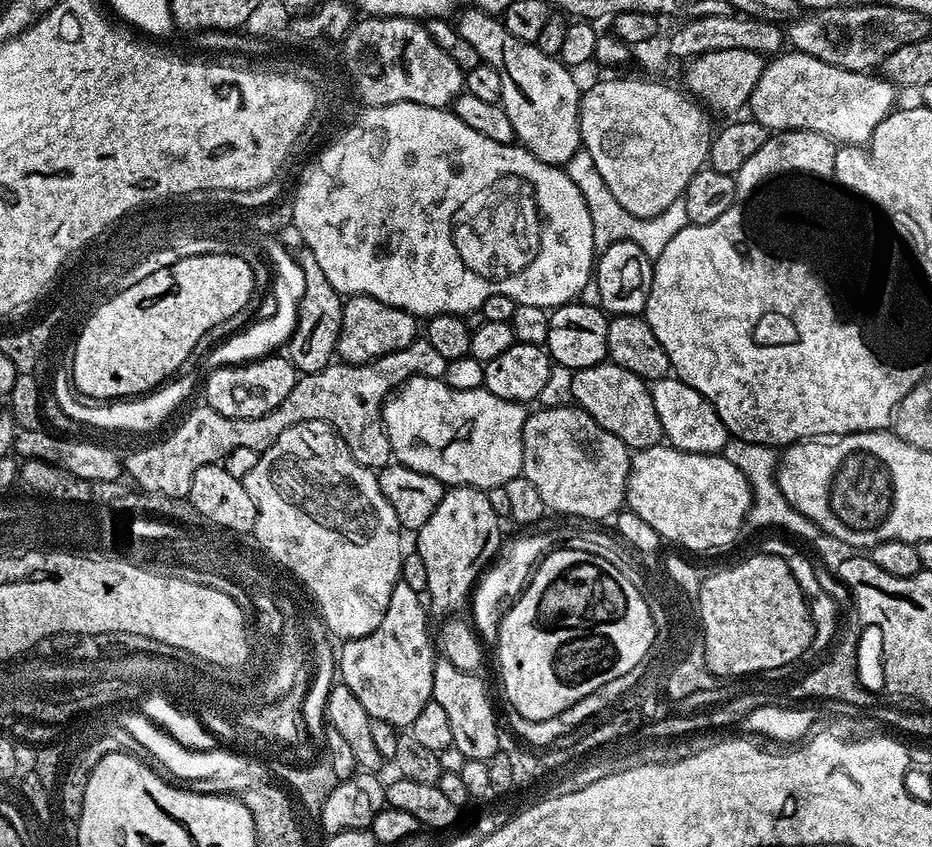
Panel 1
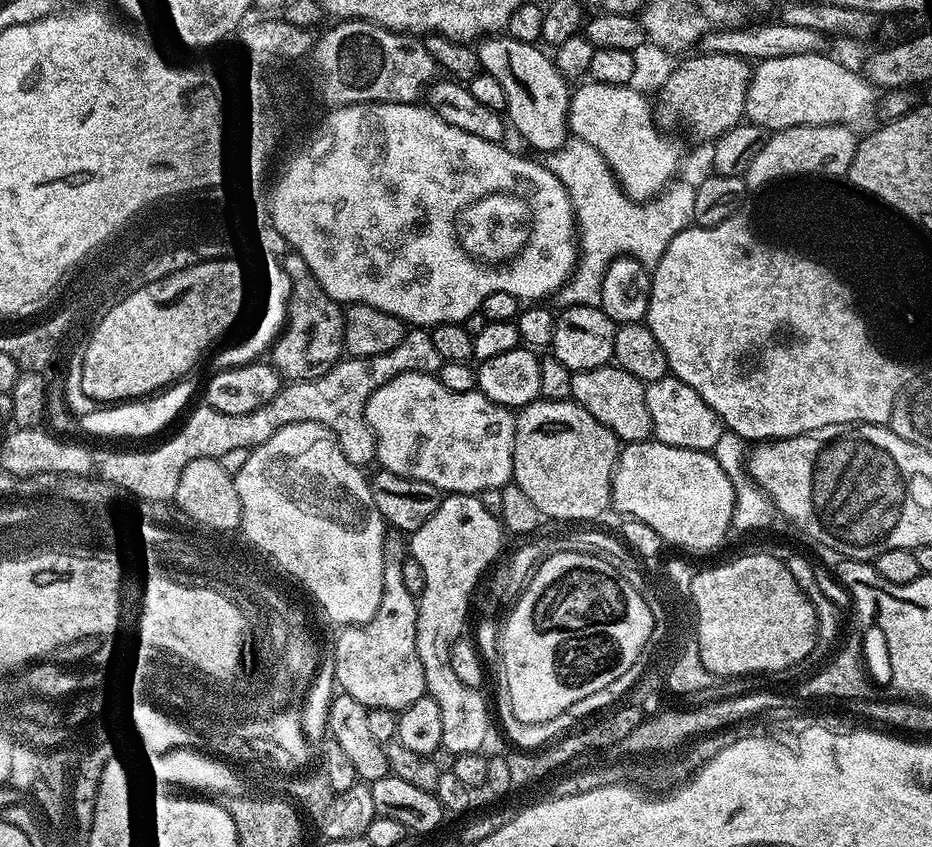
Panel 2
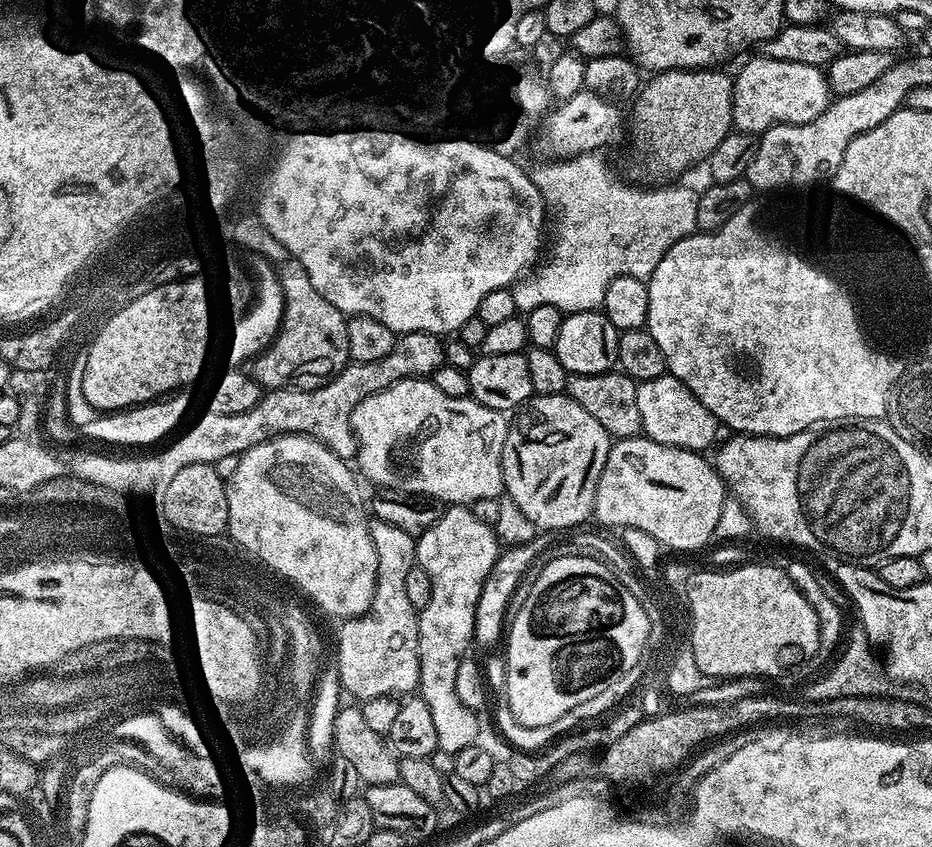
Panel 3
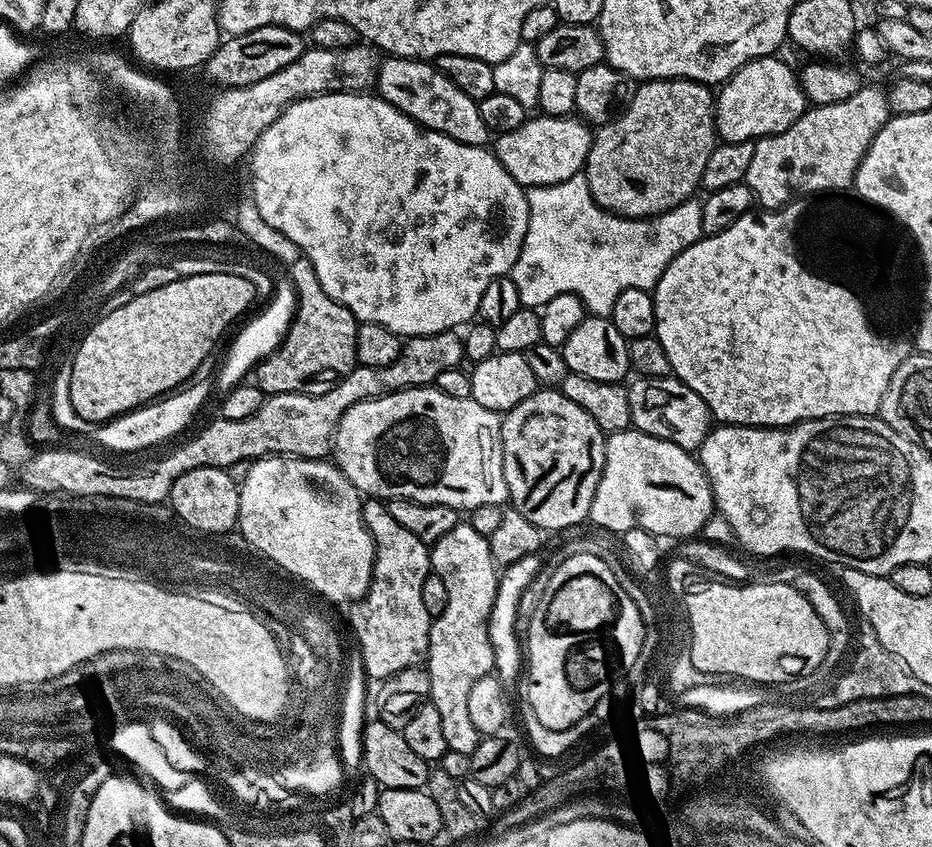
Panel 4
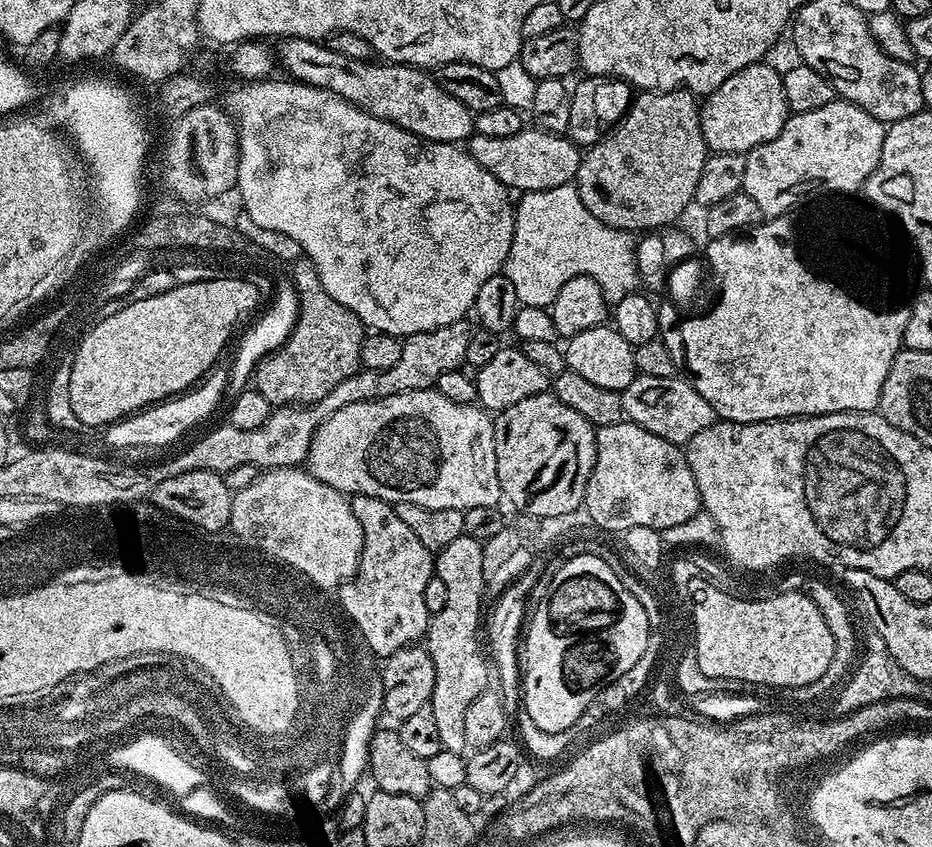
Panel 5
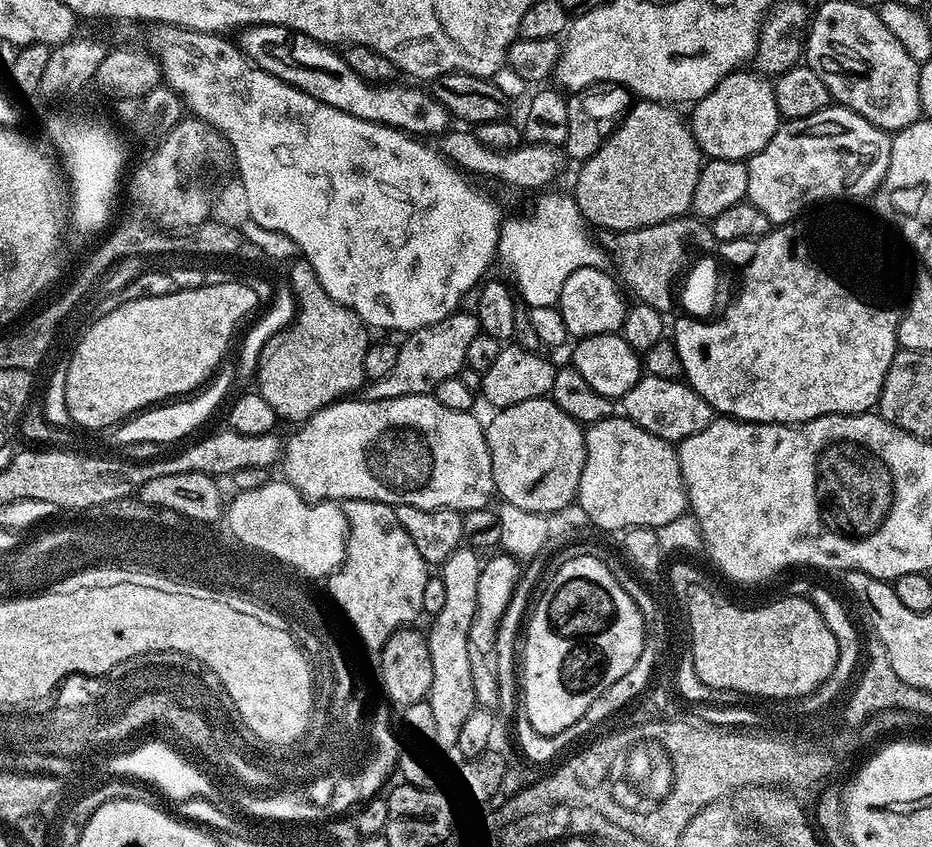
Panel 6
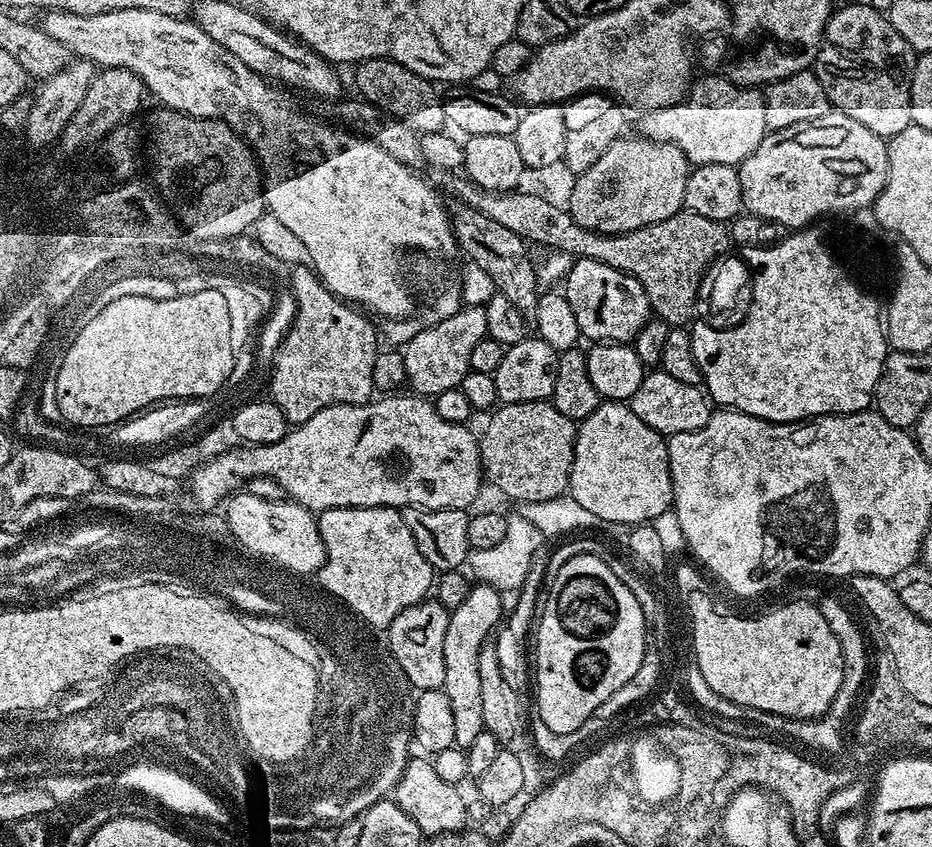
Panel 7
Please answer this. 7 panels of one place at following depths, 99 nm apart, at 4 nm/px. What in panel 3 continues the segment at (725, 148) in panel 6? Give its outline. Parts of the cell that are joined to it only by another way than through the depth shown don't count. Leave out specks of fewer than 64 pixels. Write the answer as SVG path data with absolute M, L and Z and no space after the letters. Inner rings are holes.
M763 54L748 60L732 82L732 126L737 132L762 134L776 124L805 124L827 110L828 79L814 66L782 62Z

